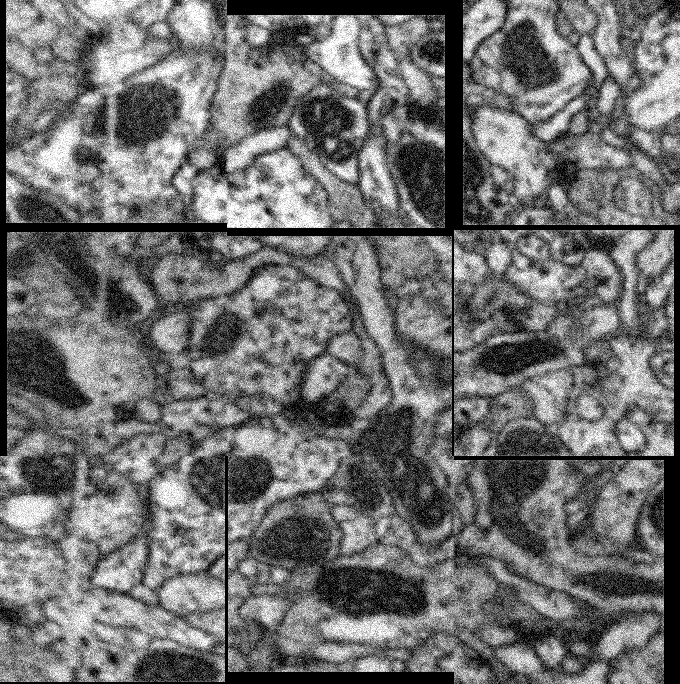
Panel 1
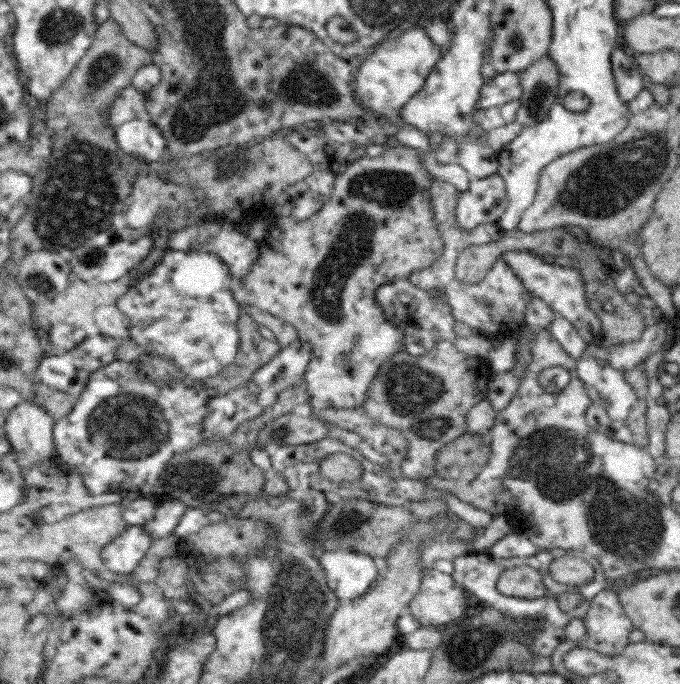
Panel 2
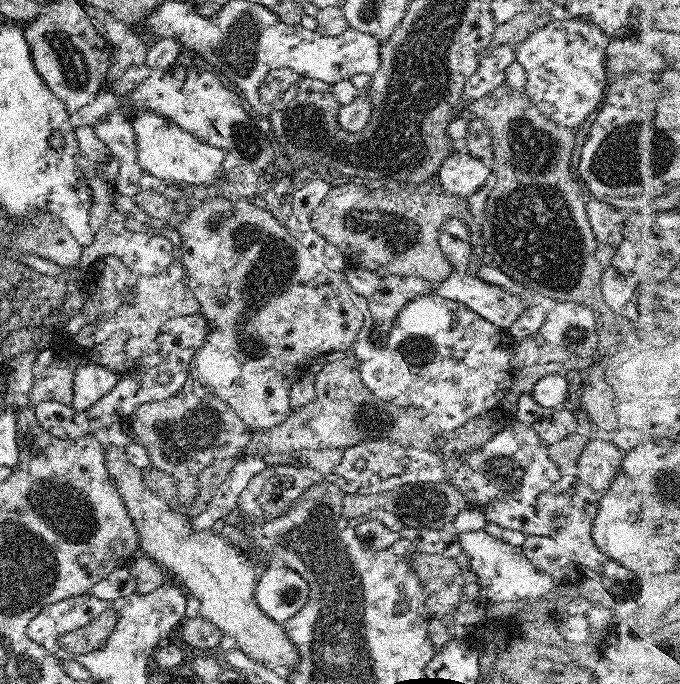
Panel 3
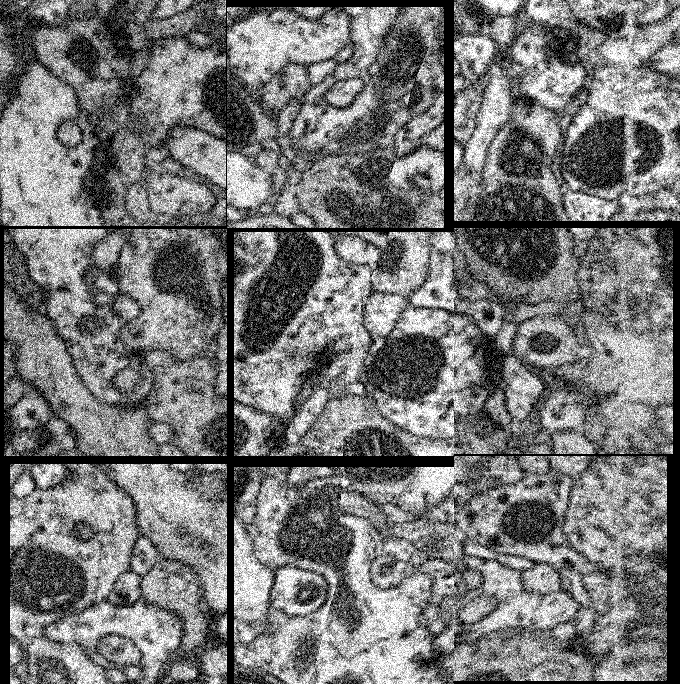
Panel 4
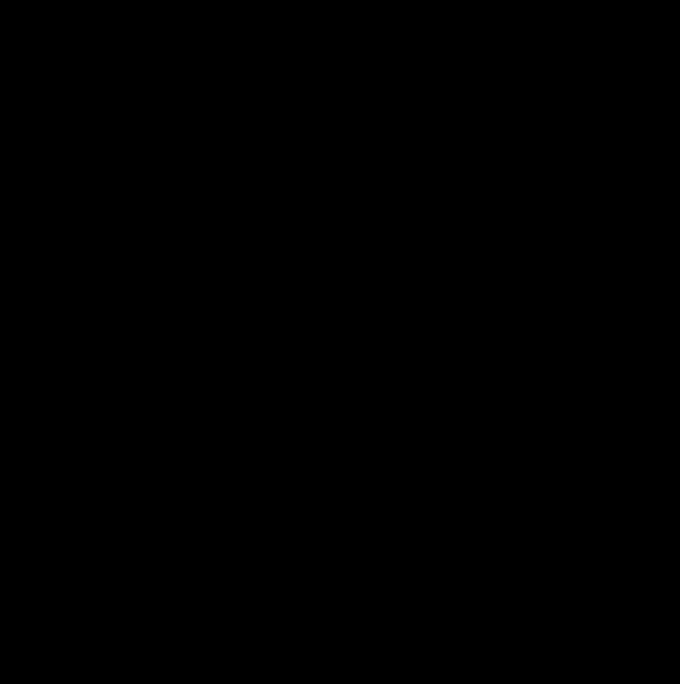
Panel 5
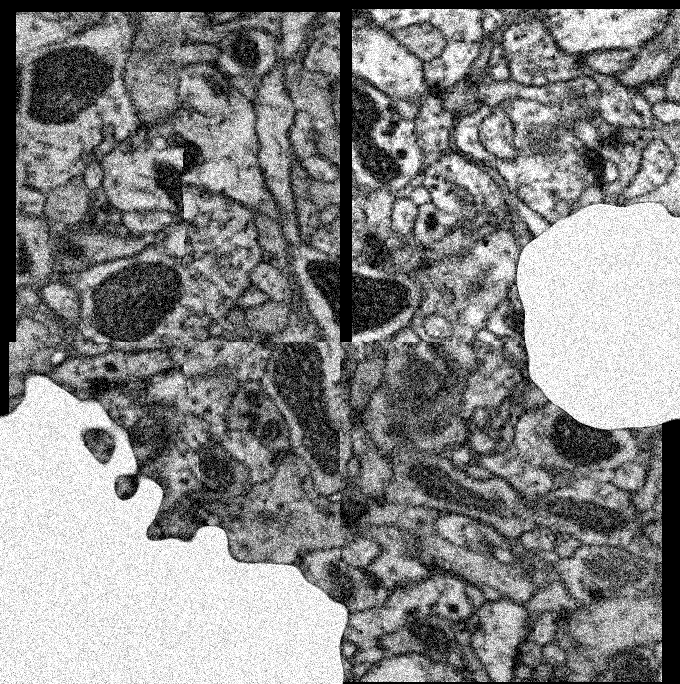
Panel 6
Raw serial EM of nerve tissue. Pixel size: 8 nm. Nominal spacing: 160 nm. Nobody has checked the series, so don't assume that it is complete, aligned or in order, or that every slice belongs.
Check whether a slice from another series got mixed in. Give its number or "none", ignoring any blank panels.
none

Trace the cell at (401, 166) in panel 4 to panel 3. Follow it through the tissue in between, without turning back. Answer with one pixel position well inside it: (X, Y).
(459, 175)

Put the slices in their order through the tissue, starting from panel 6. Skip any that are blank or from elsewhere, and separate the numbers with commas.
6, 1, 2, 3, 4

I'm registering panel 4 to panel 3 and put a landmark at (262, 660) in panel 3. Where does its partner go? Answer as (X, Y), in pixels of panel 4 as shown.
(285, 665)

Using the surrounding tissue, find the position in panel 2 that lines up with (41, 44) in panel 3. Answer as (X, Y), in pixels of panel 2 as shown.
(550, 5)

